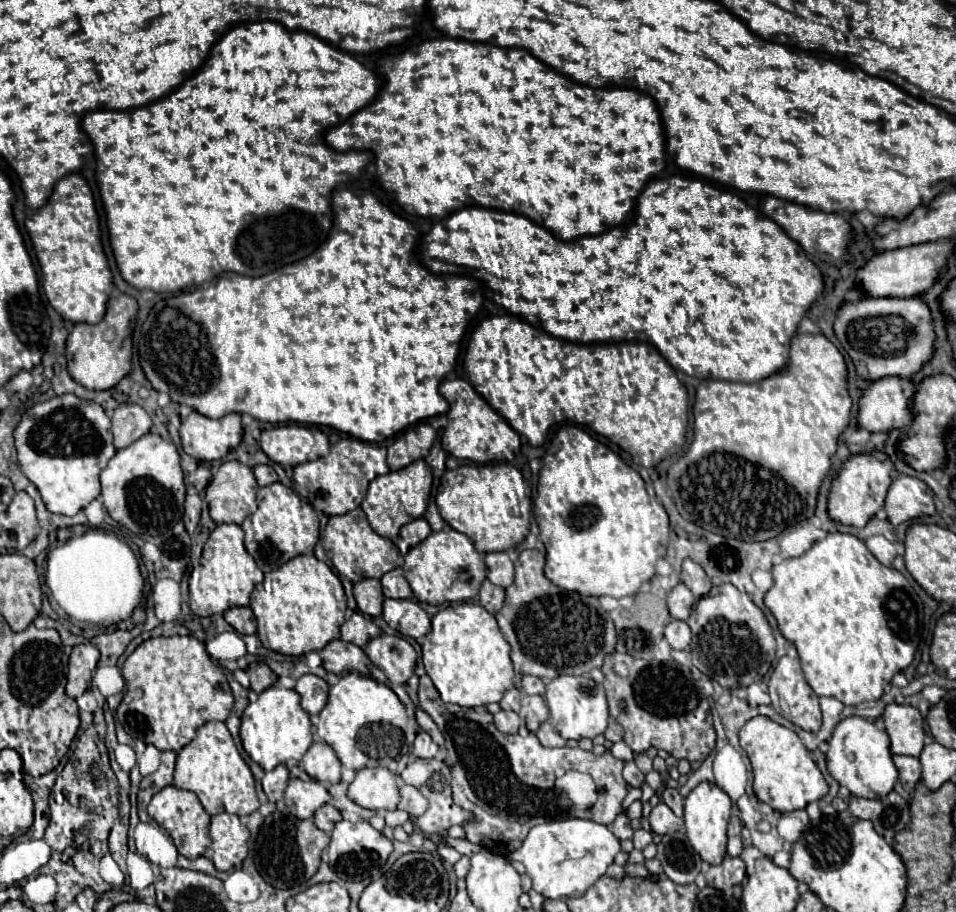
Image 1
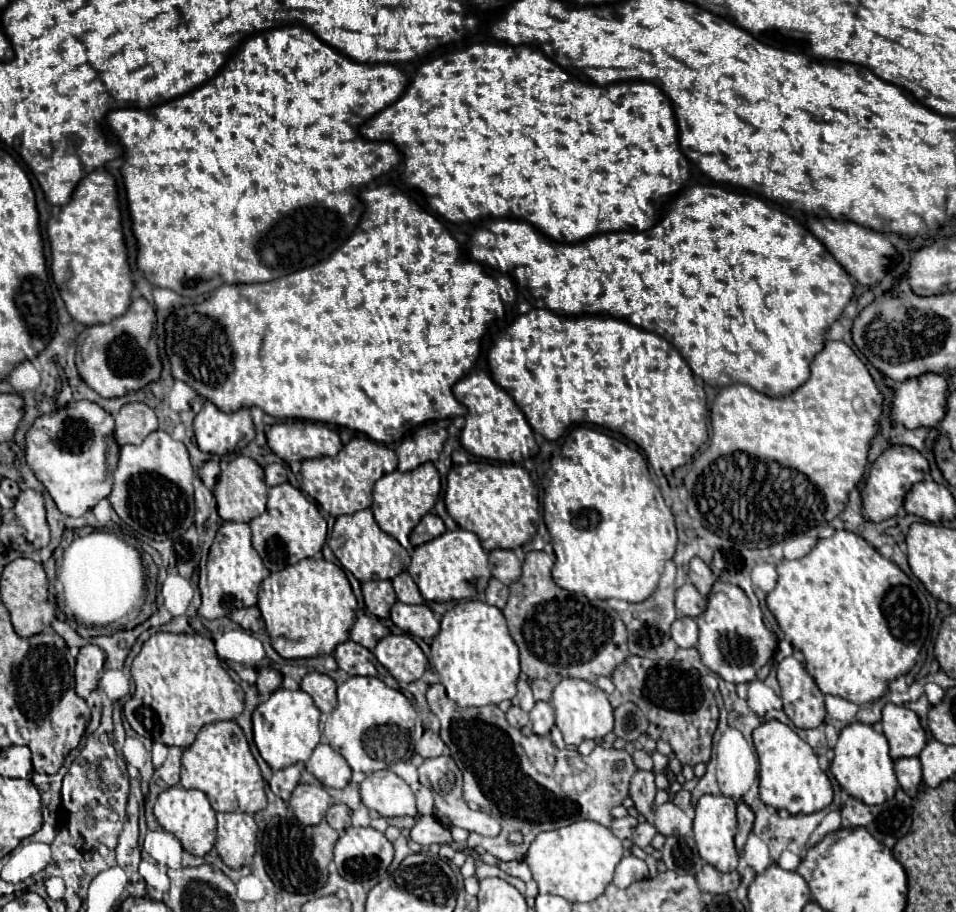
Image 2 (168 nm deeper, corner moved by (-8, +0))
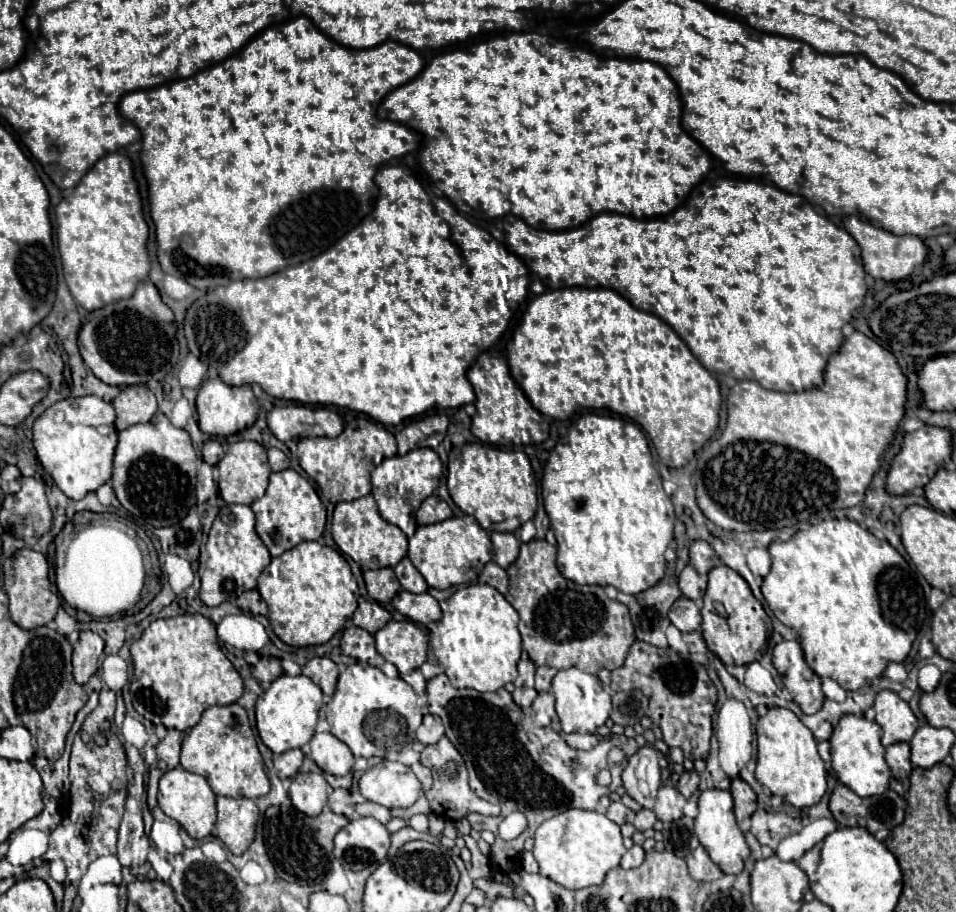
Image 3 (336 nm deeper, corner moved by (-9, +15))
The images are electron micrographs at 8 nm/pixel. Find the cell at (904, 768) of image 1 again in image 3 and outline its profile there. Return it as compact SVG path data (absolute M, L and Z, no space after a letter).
M898 742L886 748L886 762L890 770L894 772L894 778L900 780L904 786L908 786L908 778L912 772L912 762L910 762L910 746L908 742Z

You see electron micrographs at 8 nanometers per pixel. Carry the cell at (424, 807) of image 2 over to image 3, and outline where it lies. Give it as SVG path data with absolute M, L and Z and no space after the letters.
M420 762L412 766L412 772L416 774L416 778L420 780L422 784L422 792L428 792L432 788L432 772L428 768L424 768Z

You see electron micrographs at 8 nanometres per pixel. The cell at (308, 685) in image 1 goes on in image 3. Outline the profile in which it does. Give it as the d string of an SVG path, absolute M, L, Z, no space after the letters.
M312 658L302 668L302 674L316 682L326 696L332 696L338 680L338 666L330 658Z

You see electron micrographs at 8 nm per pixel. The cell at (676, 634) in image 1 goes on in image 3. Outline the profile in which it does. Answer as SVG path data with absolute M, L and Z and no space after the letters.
M678 598L672 608L670 608L670 622L680 630L680 632L694 632L702 624L702 616L698 606L688 600L688 598Z

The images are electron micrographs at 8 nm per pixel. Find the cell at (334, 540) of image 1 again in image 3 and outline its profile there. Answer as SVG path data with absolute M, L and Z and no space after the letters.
M370 494L352 502L336 504L332 516L332 538L346 556L350 556L356 564L360 564L362 570L386 568L386 566L394 568L408 552L406 534L378 514L376 500Z

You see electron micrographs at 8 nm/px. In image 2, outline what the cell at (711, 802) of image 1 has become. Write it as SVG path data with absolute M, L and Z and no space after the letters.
M703 795L697 801L695 807L695 821L693 821L693 837L697 843L697 851L701 859L705 859L709 865L713 865L721 873L731 873L737 869L739 853L735 849L733 837L737 829L737 817L735 817L735 801L725 795Z

